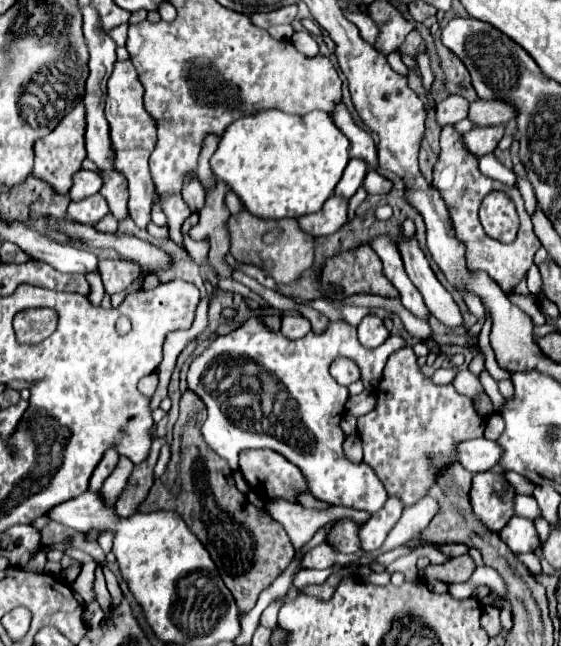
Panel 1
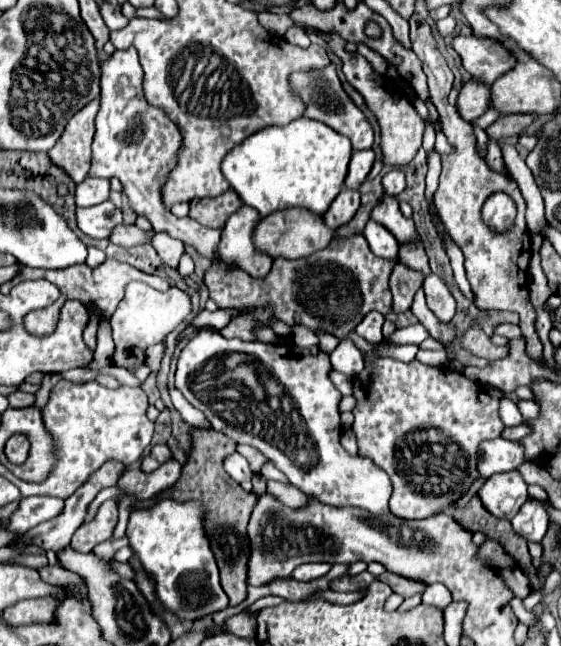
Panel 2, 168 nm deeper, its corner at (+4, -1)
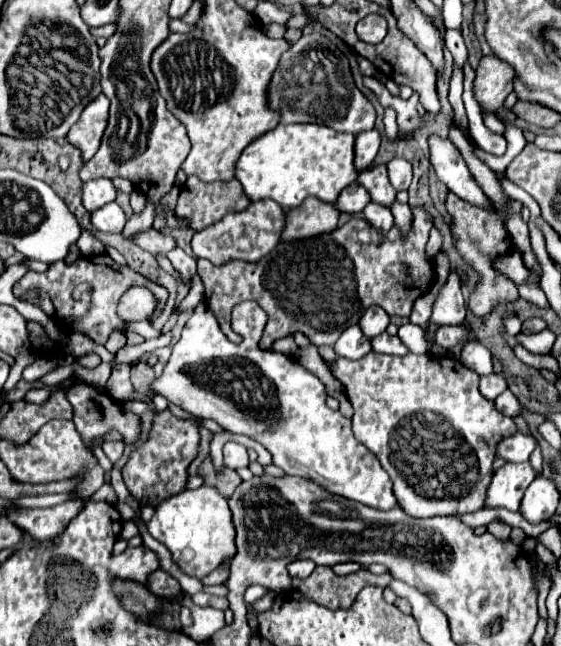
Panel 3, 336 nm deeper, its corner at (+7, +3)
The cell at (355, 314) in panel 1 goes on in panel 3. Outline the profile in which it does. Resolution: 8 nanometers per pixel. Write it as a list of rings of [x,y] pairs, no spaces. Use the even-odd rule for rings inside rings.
[[[434,226],[430,231],[430,237],[426,245],[426,253],[429,259],[433,259],[440,252],[442,246],[442,237],[440,231]]]

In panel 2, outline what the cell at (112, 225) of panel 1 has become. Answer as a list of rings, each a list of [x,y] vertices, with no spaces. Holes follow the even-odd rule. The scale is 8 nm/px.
[[[116,225],[114,229],[112,229],[112,233],[110,233],[110,241],[112,243],[116,243],[116,245],[122,245],[122,247],[134,247],[134,245],[140,245],[140,243],[146,243],[146,241],[150,241],[150,235],[152,235],[154,231],[150,231],[150,233],[144,233],[144,231],[140,231],[136,225]]]

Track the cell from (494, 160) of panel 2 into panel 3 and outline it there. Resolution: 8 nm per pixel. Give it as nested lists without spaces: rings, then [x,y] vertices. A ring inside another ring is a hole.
[[[495,55],[483,57],[475,77],[475,97],[481,109],[501,109],[505,97],[513,91],[513,77],[515,71],[507,61],[497,59]]]

